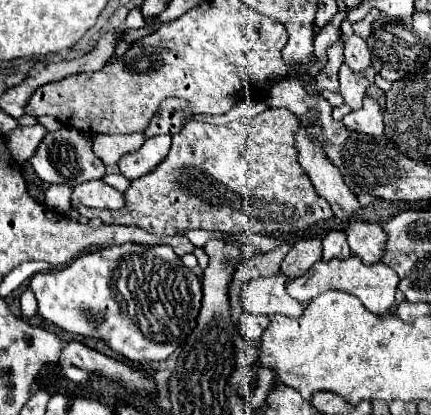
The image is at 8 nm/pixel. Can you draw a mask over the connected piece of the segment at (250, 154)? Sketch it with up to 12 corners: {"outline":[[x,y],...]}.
{"outline":[[293,116],[187,122],[121,210],[157,236],[331,218]]}

